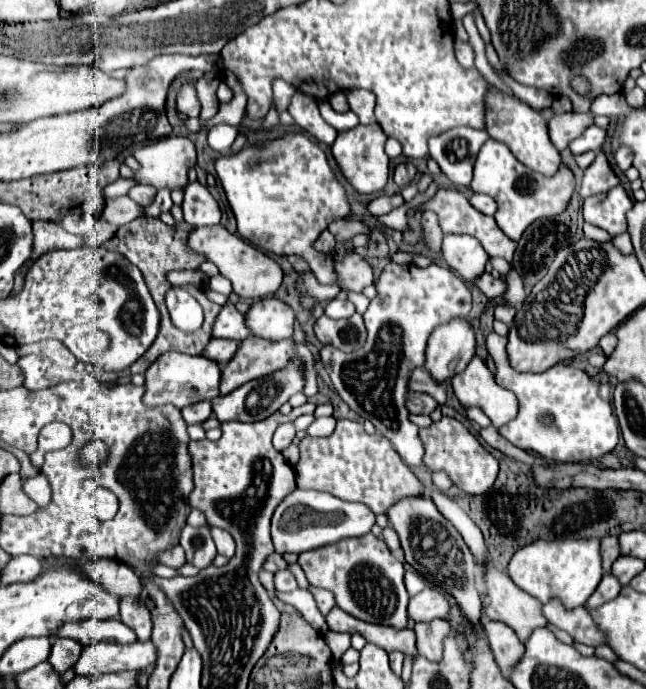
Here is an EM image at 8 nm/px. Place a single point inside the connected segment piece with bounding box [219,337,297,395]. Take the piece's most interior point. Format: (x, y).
(255, 357)

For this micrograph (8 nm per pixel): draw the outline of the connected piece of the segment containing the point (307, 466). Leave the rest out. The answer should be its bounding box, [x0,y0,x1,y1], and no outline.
[295,419,425,515]

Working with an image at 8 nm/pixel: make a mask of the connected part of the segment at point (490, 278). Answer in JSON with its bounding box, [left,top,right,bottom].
[477,273,507,299]

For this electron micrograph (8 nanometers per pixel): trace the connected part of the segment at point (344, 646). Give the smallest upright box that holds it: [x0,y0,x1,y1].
[323,631,351,659]

